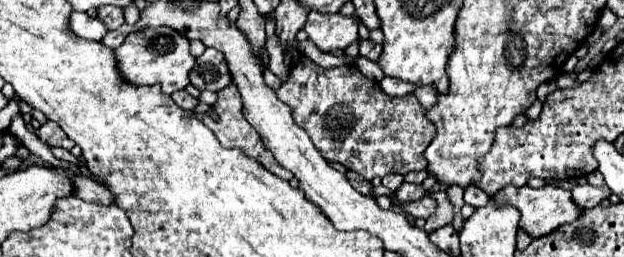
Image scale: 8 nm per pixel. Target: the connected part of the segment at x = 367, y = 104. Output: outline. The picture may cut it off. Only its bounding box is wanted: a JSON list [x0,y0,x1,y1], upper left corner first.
[277,58,435,180]

